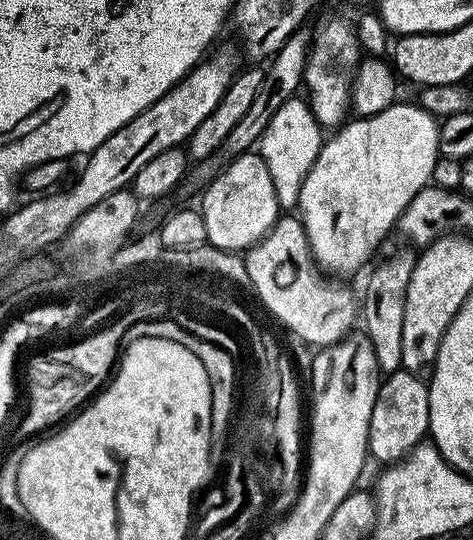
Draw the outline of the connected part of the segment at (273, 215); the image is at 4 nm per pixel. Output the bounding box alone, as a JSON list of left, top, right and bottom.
[198,153,282,253]

